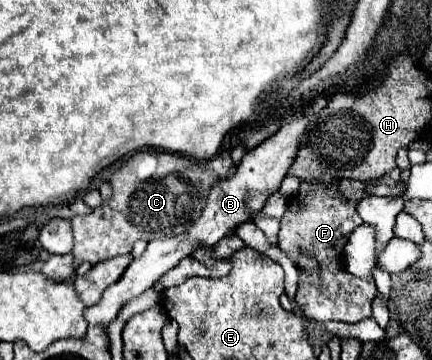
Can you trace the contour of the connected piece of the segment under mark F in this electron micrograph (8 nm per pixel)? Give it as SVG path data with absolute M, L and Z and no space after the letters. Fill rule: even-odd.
M335 179L330 185L302 181L298 195L288 203L280 221L278 245L288 253L298 269L304 271L300 277L300 291L294 299L310 319L358 323L372 315L370 303L376 295L374 279L354 277L342 263L342 251L348 235L362 225L362 219L356 213L356 203L366 197L364 187L364 183L350 179Z

